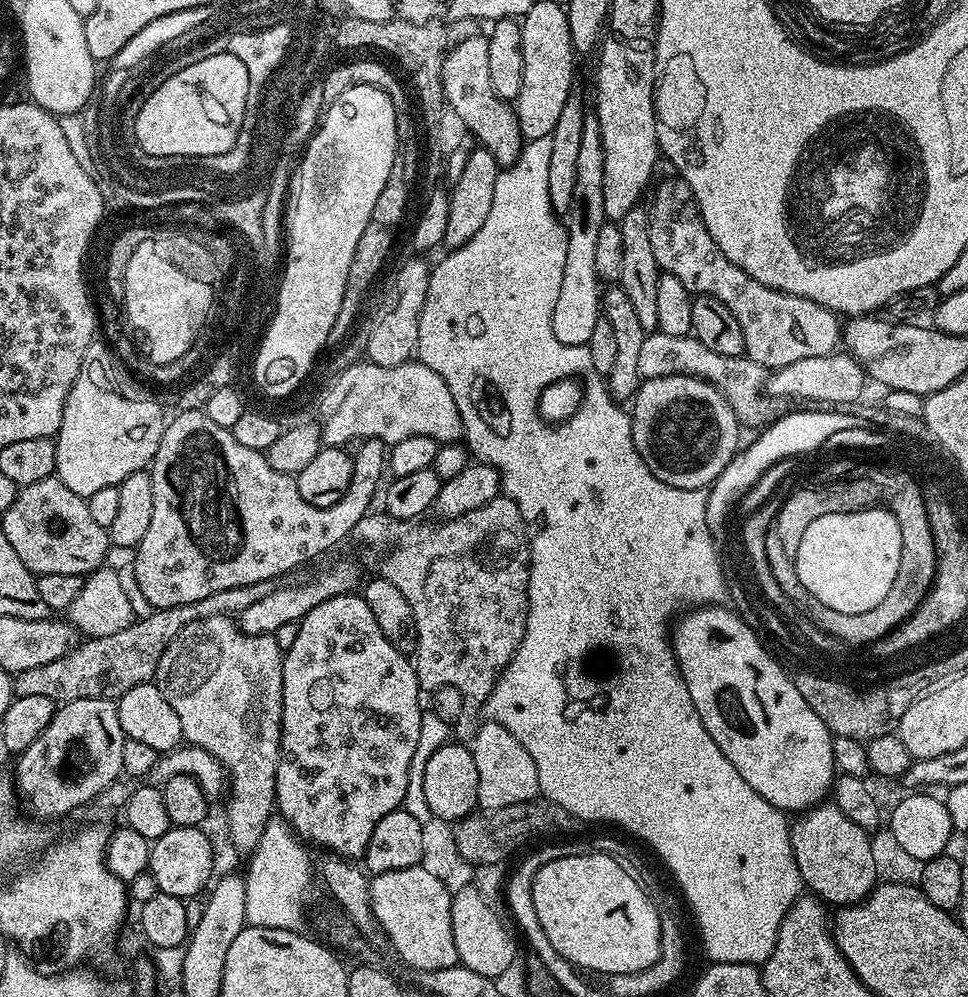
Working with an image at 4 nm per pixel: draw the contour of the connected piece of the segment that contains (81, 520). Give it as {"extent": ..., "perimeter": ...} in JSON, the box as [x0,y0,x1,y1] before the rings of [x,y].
{"extent":[2,475,110,577],"perimeter":[[[57,475],[42,482],[23,485],[14,502],[3,512],[2,530],[18,558],[33,574],[66,574],[87,577],[100,568],[110,553],[108,530],[98,526],[90,515],[85,497],[74,494]]]}

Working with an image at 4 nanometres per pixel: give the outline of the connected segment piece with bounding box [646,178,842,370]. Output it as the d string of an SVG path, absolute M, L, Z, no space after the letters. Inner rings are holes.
M679 178L664 180L656 189L654 188L651 189L652 205L647 205L646 211L650 222L650 247L654 249L654 258L661 273L674 274L674 278L678 278L678 282L682 282L682 286L696 296L712 296L728 306L730 314L738 318L738 326L742 326L742 338L746 338L744 350L750 359L758 362L763 368L775 370L790 366L790 362L799 362L802 358L818 358L837 351L842 340L842 324L841 321L836 321L839 320L837 313L813 300L762 286L760 282L750 278L750 274L734 266L734 262L730 262L730 258L722 254L714 238L710 238L706 226L700 220L700 213L696 201L692 199L690 186L685 180Z

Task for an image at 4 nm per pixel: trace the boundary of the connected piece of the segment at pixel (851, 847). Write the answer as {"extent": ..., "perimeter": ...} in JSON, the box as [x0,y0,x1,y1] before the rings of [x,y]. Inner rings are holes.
{"extent":[790,802,878,906],"perimeter":[[[832,802],[807,809],[797,820],[800,821],[791,825],[790,835],[801,881],[829,905],[847,906],[865,900],[878,883],[869,833],[856,826]]]}

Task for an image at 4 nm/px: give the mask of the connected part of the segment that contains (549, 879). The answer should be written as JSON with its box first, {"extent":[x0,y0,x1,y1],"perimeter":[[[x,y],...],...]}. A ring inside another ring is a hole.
{"extent":[532,850,660,972],"perimeter":[[[599,850],[560,856],[546,862],[532,883],[534,910],[550,946],[558,950],[577,969],[593,968],[596,972],[641,972],[660,957],[660,920],[644,888],[618,866],[616,858]]]}

